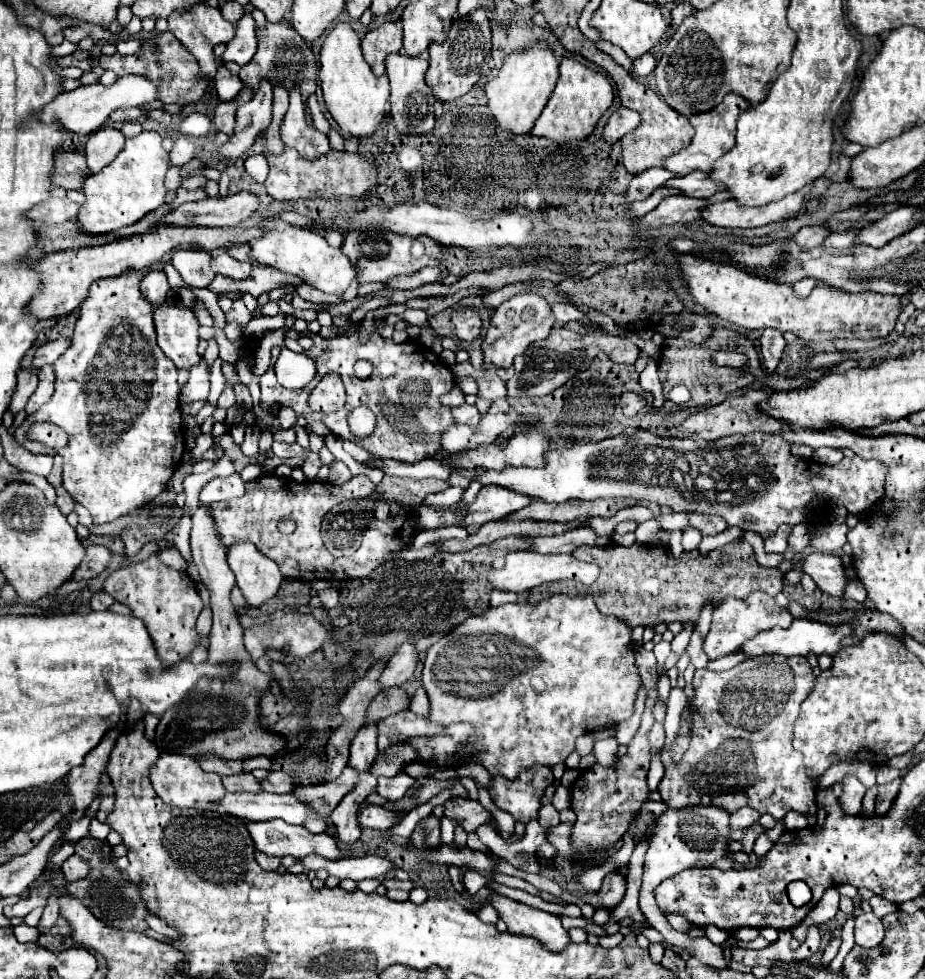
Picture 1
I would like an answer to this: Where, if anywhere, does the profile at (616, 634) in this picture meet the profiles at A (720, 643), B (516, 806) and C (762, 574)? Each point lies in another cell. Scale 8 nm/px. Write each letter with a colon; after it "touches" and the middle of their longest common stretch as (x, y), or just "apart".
A: apart
B: touches (520, 772)
C: touches (595, 605)

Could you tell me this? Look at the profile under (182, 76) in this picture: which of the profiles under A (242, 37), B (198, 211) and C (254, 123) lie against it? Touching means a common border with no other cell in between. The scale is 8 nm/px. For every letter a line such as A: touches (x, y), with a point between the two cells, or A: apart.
A: apart
B: apart
C: apart

